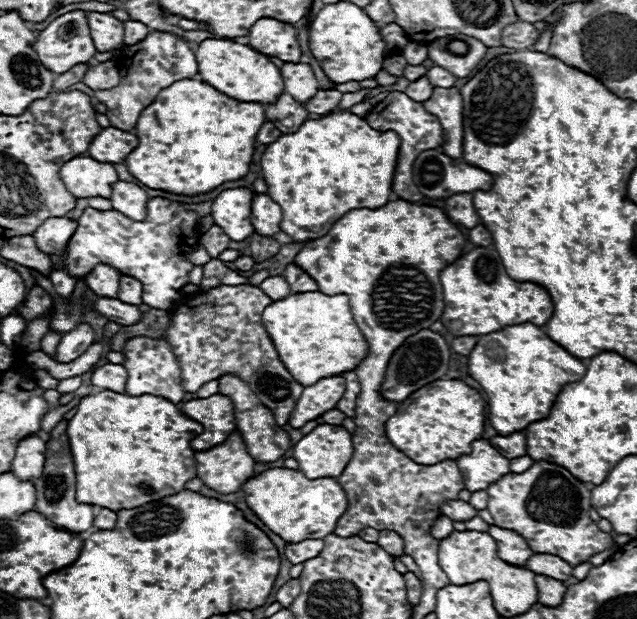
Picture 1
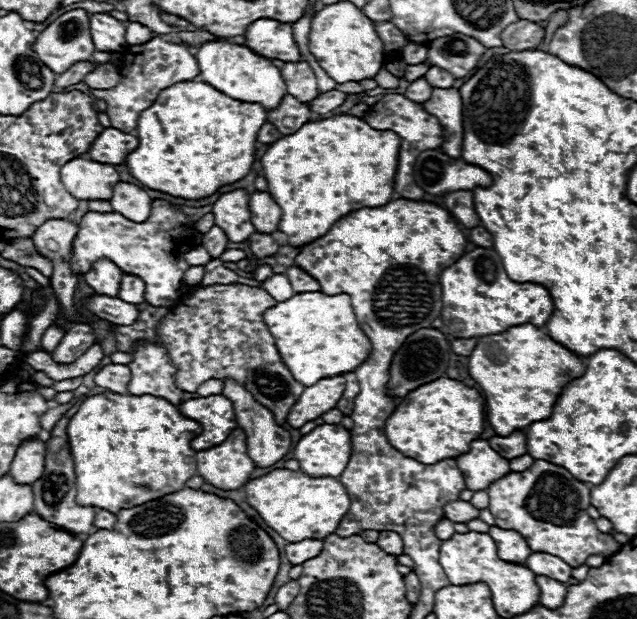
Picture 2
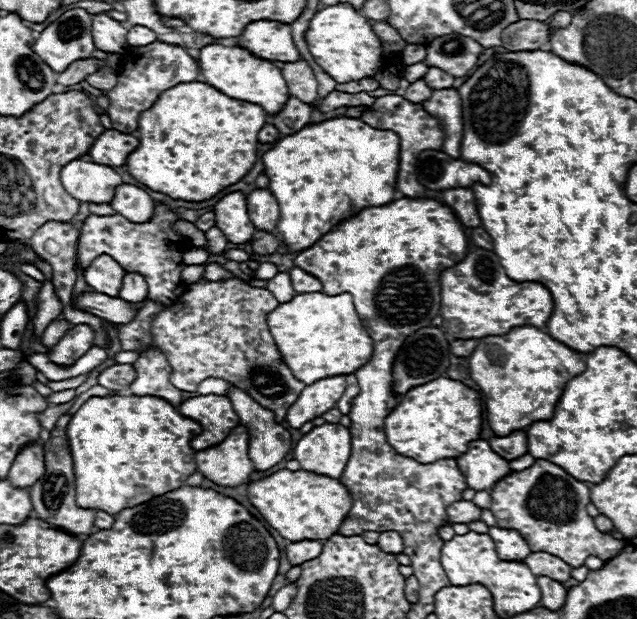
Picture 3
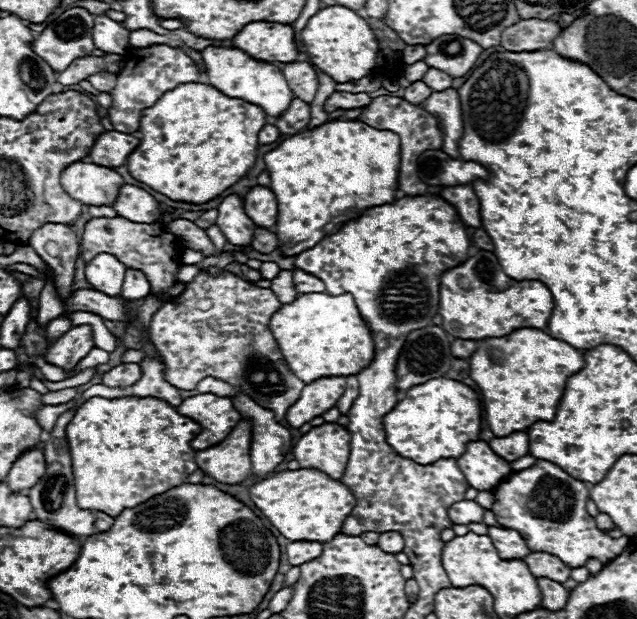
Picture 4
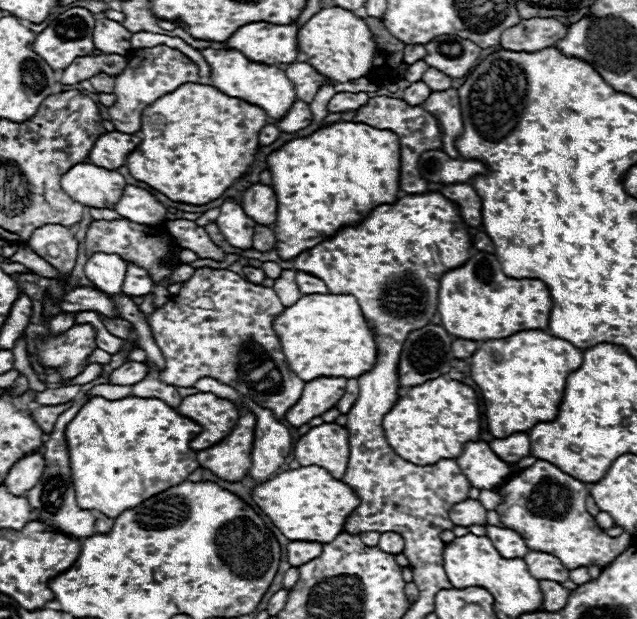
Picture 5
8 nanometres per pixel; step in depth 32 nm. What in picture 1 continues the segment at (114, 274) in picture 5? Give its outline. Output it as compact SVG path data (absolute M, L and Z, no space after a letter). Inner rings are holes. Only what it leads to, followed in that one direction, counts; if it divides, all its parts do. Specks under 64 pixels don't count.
M98 264L88 276L84 276L84 282L98 298L116 298L118 280L120 280L120 272L108 268L106 264Z

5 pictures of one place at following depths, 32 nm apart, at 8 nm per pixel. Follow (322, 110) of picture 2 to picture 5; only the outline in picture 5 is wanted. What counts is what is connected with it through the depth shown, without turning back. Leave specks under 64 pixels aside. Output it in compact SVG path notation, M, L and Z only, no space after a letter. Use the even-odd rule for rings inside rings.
M340 92L334 94L332 100L328 102L328 112L348 112L348 110L358 110L360 106L364 106L370 100L370 96L366 92L358 92L358 94L350 94L350 92Z

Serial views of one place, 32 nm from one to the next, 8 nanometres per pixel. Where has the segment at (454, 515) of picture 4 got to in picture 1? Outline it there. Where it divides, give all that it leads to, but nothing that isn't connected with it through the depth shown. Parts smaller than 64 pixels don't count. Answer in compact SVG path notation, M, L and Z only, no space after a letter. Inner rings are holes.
M448 500L446 504L442 504L440 506L440 512L444 514L444 516L448 516L450 520L460 520L460 522L464 522L464 520L470 520L472 516L476 516L478 514L478 510L474 510L468 502L464 502L464 500Z

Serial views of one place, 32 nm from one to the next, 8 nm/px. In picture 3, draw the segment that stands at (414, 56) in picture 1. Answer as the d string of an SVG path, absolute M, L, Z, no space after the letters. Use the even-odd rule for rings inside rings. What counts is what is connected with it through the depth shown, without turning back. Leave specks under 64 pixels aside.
M408 44L402 52L402 58L404 58L404 64L418 64L418 62L424 62L426 58L426 46L422 44Z

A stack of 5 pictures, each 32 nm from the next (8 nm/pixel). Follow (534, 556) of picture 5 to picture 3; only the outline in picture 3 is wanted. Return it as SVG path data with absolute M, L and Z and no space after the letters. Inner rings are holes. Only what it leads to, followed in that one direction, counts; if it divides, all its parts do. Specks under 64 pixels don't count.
M532 552L524 562L528 564L528 568L532 570L534 576L548 576L548 578L560 580L560 582L566 582L572 572L572 568L566 562L562 562L560 558L556 558L552 554L546 554L546 552Z

